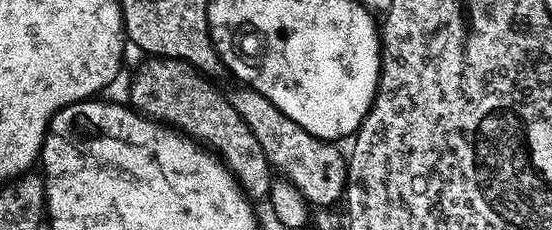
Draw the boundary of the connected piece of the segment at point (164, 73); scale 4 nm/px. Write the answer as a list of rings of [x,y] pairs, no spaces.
[[[148,57],[143,60],[137,71],[131,76],[130,103],[140,114],[156,120],[158,123],[167,123],[168,126],[182,131],[186,135],[192,136],[197,143],[211,149],[225,165],[232,170],[232,175],[240,182],[241,191],[245,192],[249,199],[253,201],[262,200],[269,194],[274,182],[274,172],[272,166],[268,164],[266,153],[262,145],[258,145],[258,137],[250,133],[250,125],[238,117],[238,109],[234,109],[231,98],[227,94],[223,95],[215,87],[211,78],[200,74],[196,68],[180,59],[161,59],[159,57]]]

